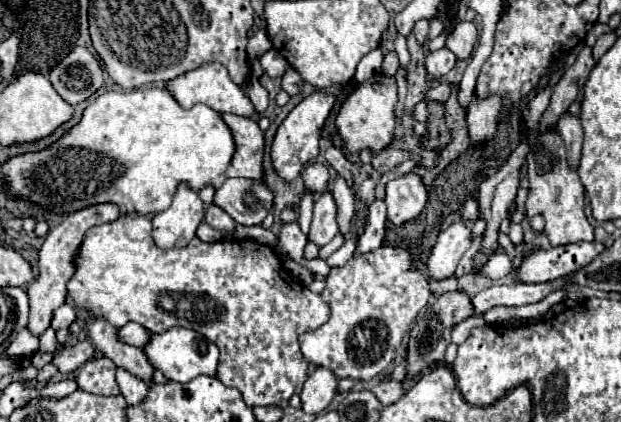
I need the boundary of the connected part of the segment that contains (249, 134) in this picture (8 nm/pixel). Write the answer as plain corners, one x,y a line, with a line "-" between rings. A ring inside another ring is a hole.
223,115
223,121
231,127
235,139
235,155
227,169
227,177
249,177
265,183
263,153
265,137
253,119
239,115

